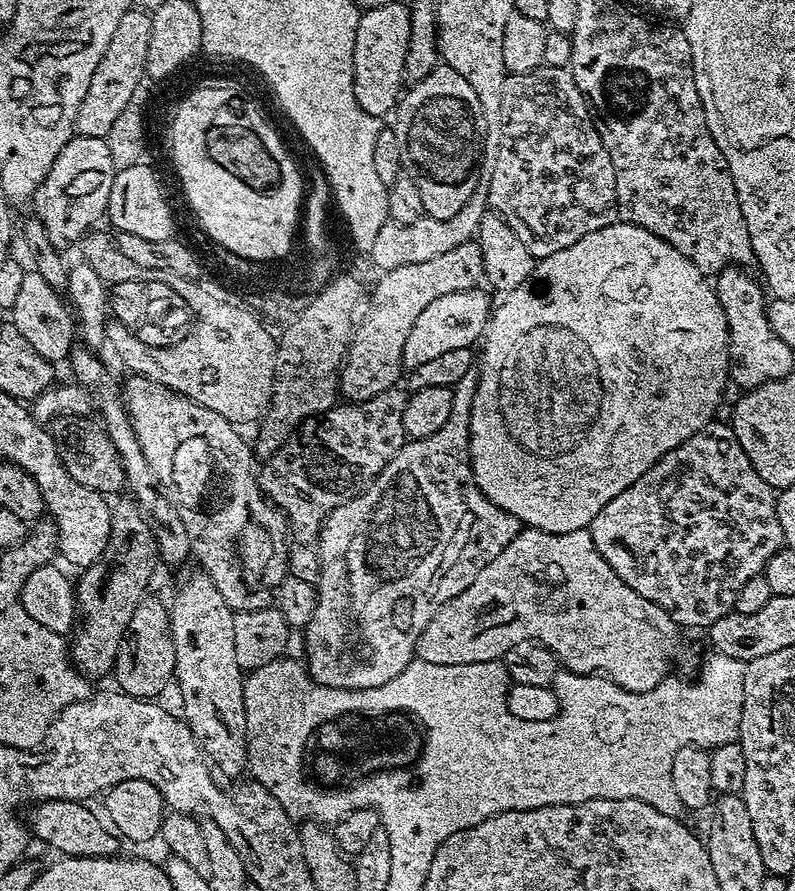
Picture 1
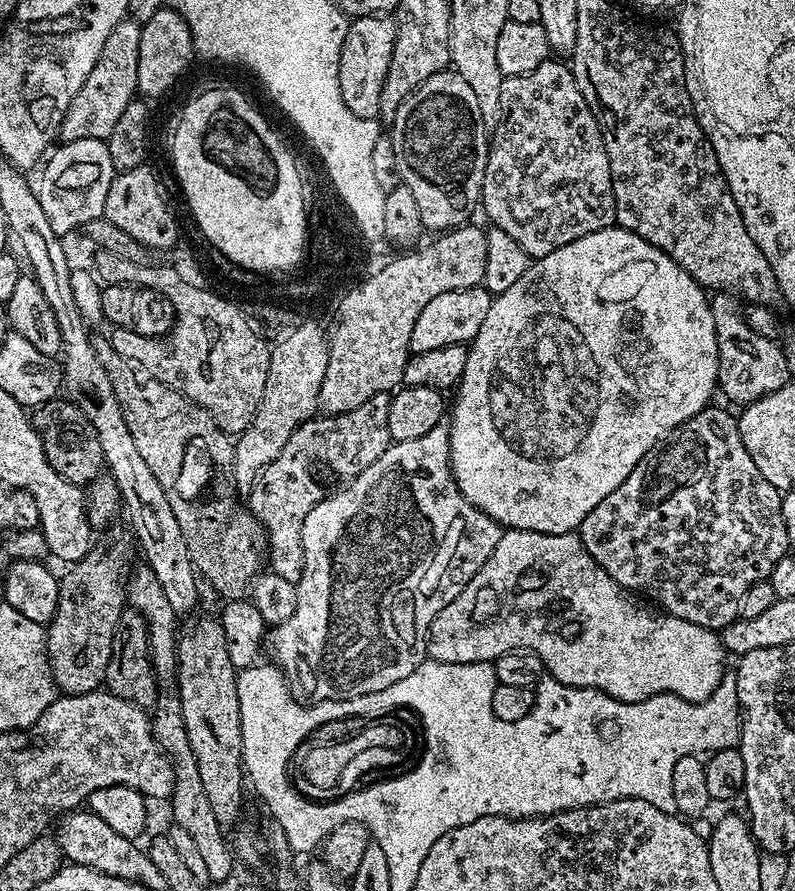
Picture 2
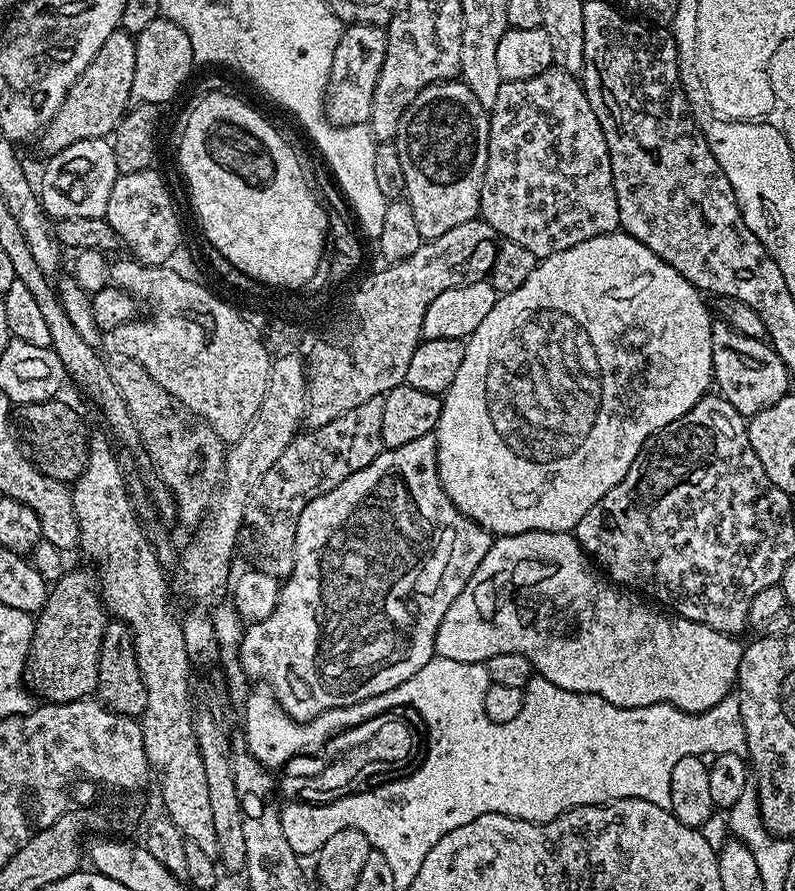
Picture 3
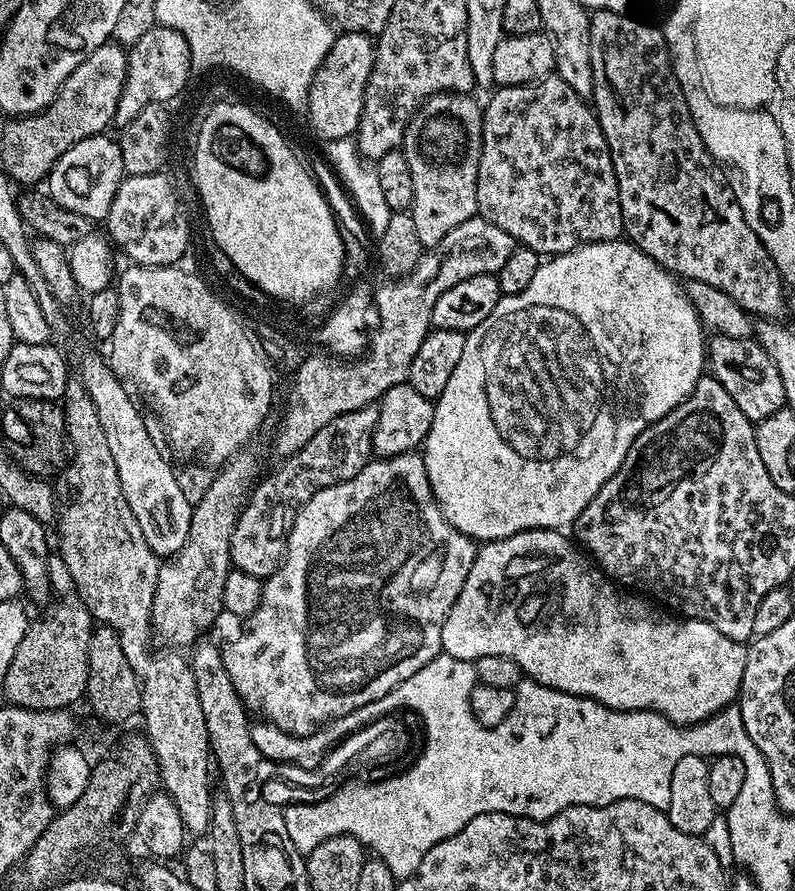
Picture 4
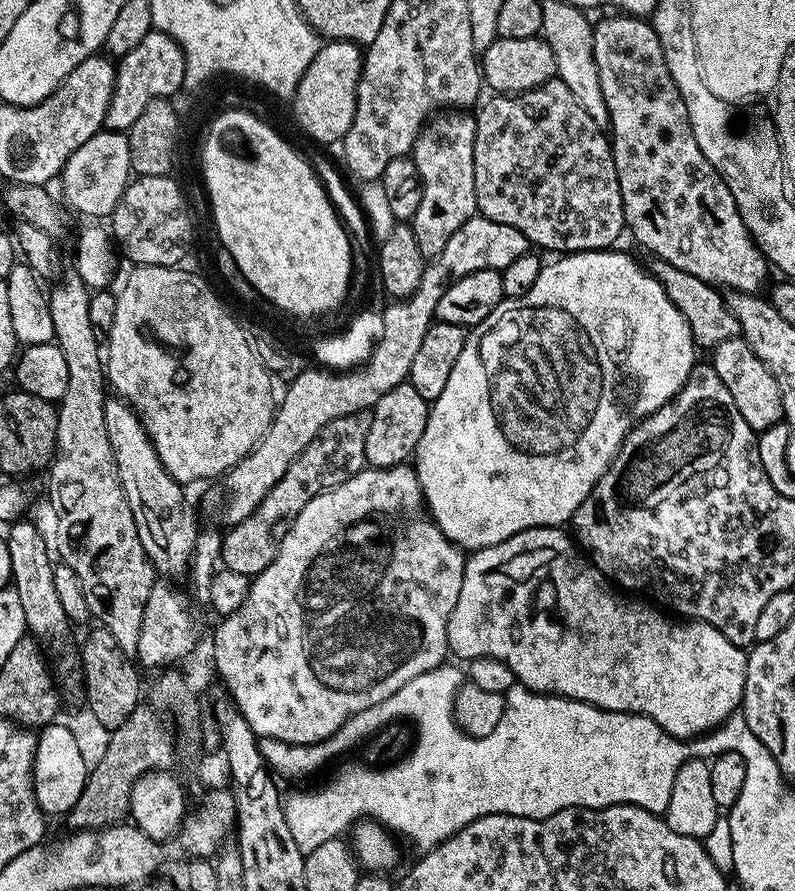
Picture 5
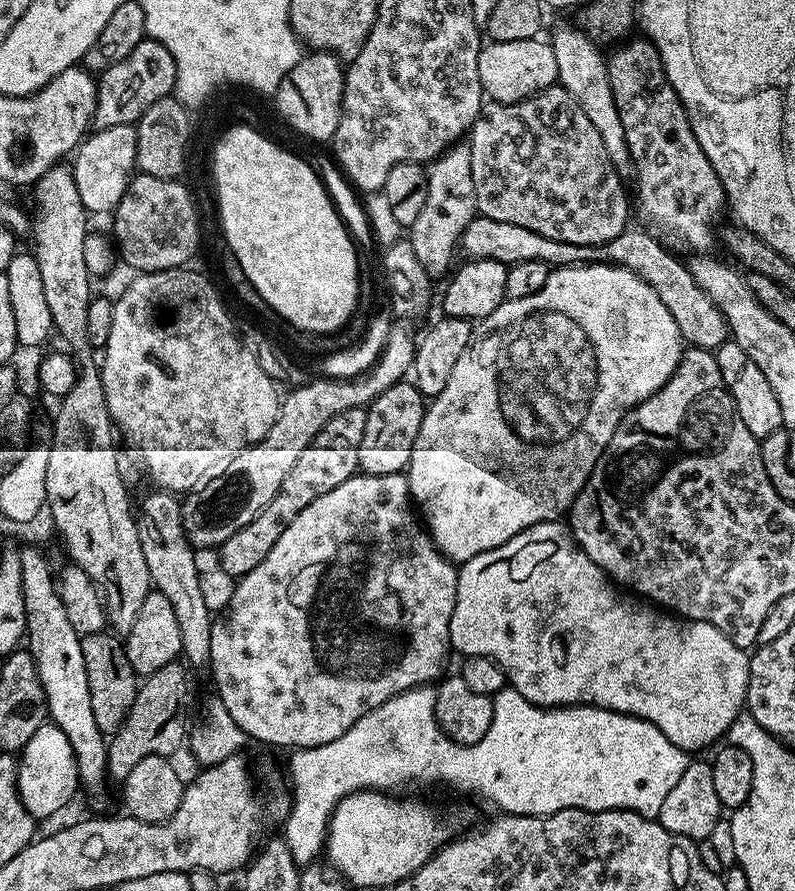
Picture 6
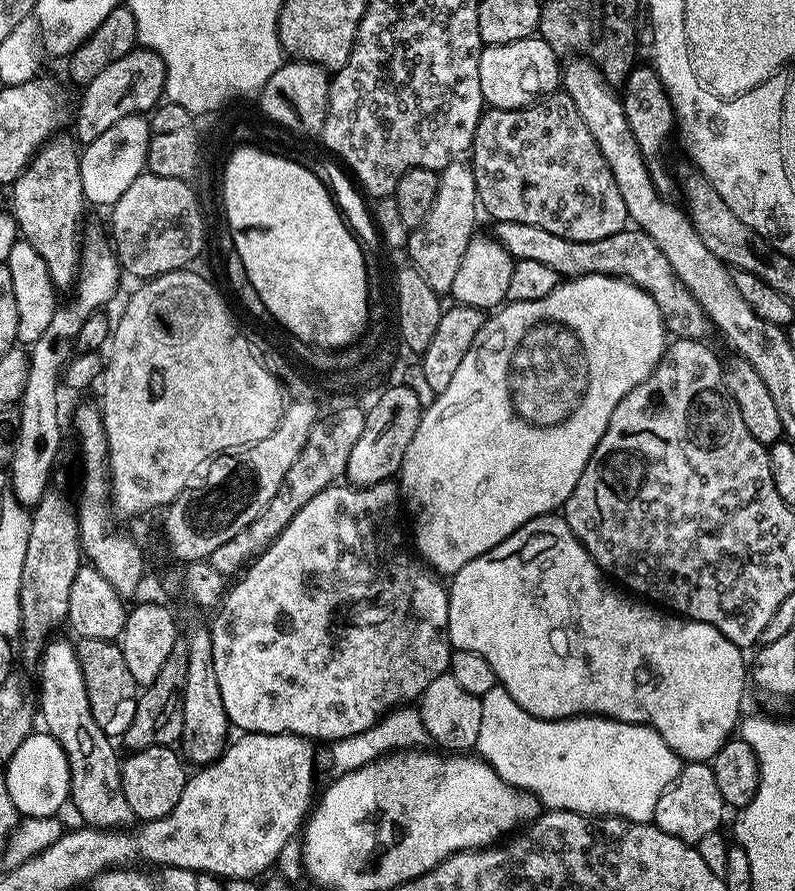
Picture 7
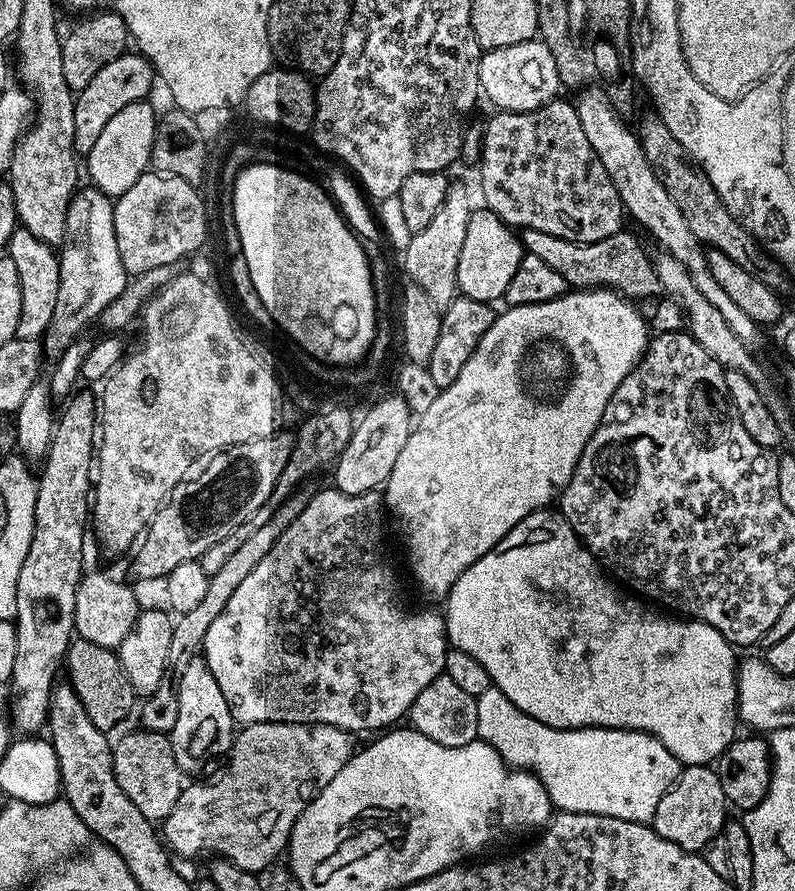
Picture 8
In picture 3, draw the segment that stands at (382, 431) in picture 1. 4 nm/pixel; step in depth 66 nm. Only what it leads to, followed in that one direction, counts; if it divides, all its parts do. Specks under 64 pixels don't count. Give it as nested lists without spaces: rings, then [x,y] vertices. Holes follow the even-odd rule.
[[[383,396],[370,398],[355,410],[341,414],[326,426],[308,428],[292,439],[282,450],[282,458],[262,474],[262,482],[254,486],[244,507],[244,528],[252,531],[256,543],[254,567],[281,582],[294,570],[296,557],[296,527],[302,510],[316,496],[330,494],[334,486],[342,486],[350,474],[358,474],[385,447],[382,442],[382,413],[386,406]]]

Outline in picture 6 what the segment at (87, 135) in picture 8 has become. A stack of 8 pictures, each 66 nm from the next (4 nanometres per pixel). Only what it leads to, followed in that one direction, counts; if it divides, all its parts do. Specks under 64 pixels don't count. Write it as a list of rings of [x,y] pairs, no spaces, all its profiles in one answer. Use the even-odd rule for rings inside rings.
[[[144,39],[130,50],[122,62],[114,62],[105,72],[99,73],[96,86],[96,109],[92,115],[92,128],[99,130],[123,124],[135,125],[137,120],[162,98],[176,90],[176,63],[174,54],[157,40]]]

